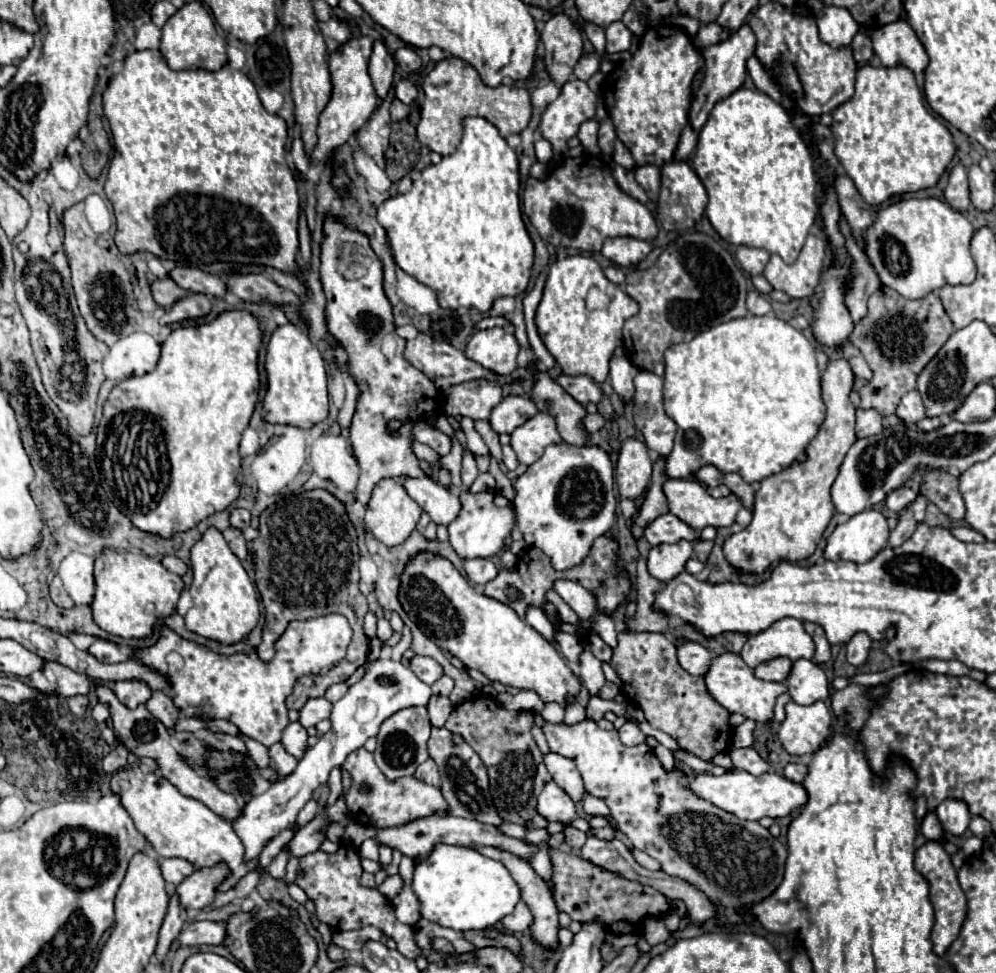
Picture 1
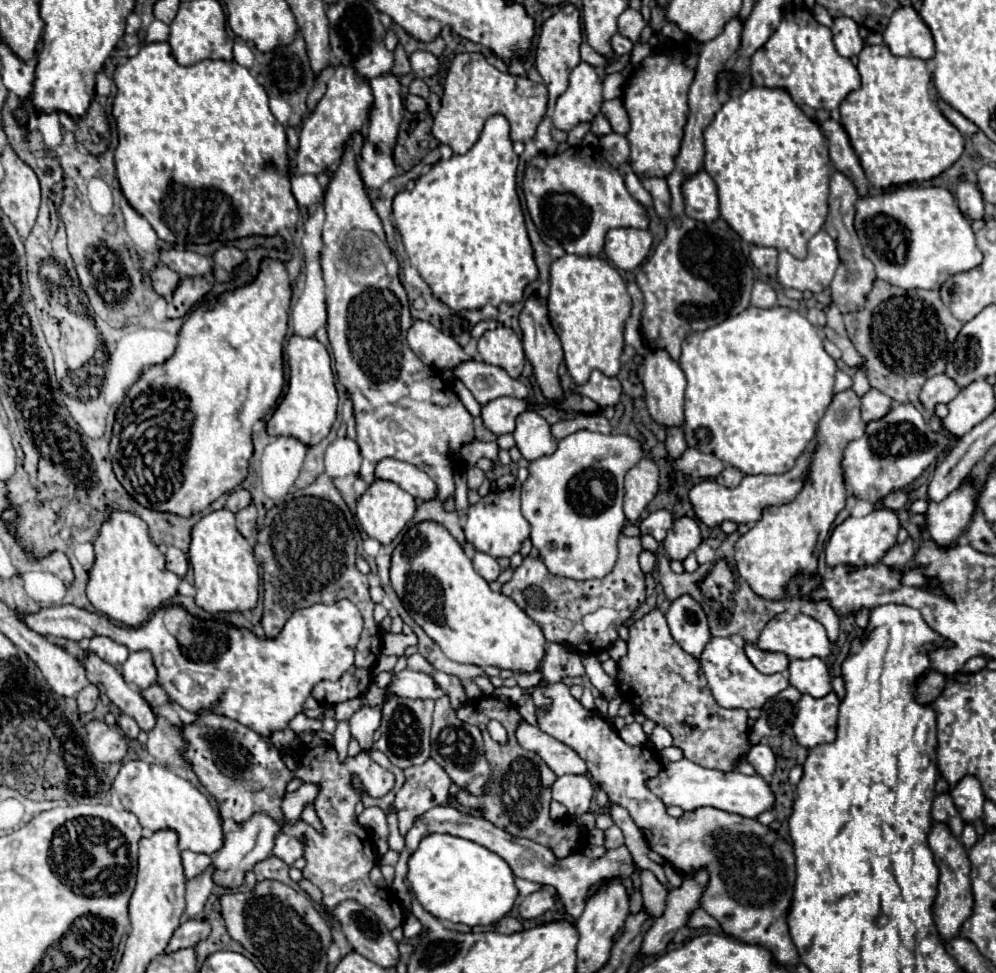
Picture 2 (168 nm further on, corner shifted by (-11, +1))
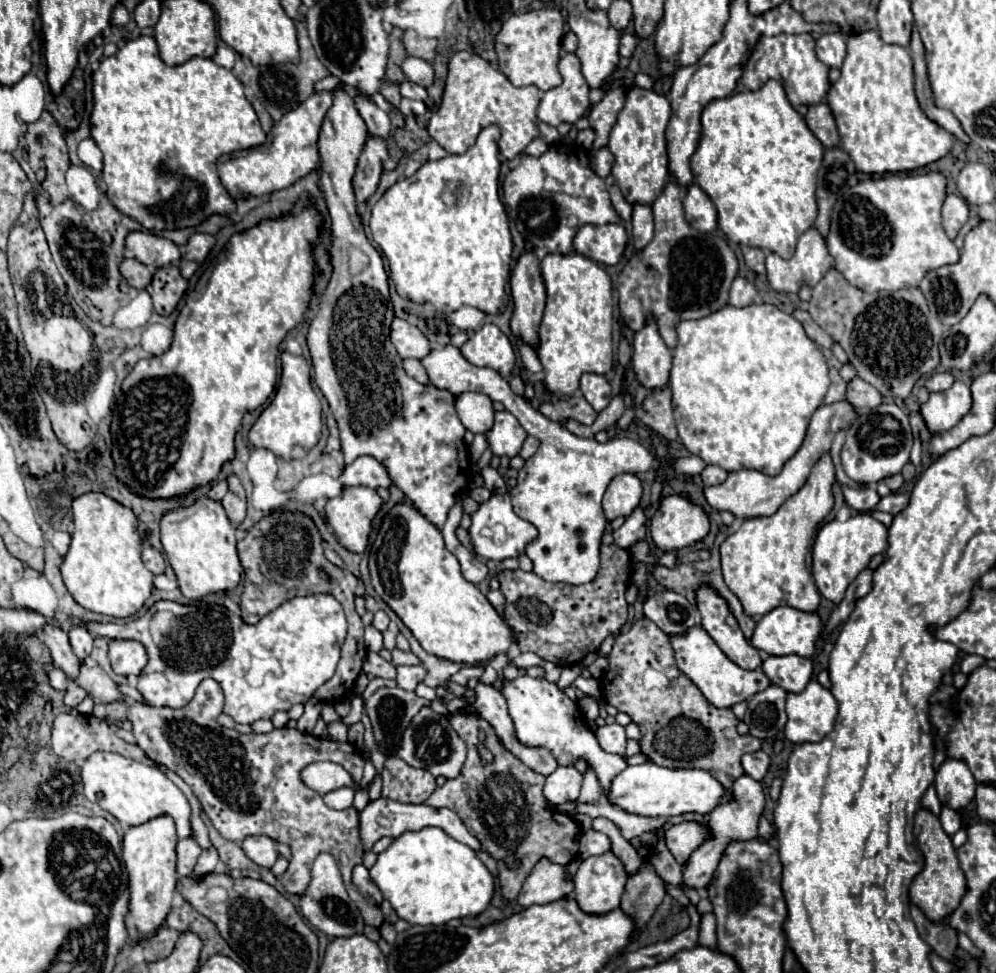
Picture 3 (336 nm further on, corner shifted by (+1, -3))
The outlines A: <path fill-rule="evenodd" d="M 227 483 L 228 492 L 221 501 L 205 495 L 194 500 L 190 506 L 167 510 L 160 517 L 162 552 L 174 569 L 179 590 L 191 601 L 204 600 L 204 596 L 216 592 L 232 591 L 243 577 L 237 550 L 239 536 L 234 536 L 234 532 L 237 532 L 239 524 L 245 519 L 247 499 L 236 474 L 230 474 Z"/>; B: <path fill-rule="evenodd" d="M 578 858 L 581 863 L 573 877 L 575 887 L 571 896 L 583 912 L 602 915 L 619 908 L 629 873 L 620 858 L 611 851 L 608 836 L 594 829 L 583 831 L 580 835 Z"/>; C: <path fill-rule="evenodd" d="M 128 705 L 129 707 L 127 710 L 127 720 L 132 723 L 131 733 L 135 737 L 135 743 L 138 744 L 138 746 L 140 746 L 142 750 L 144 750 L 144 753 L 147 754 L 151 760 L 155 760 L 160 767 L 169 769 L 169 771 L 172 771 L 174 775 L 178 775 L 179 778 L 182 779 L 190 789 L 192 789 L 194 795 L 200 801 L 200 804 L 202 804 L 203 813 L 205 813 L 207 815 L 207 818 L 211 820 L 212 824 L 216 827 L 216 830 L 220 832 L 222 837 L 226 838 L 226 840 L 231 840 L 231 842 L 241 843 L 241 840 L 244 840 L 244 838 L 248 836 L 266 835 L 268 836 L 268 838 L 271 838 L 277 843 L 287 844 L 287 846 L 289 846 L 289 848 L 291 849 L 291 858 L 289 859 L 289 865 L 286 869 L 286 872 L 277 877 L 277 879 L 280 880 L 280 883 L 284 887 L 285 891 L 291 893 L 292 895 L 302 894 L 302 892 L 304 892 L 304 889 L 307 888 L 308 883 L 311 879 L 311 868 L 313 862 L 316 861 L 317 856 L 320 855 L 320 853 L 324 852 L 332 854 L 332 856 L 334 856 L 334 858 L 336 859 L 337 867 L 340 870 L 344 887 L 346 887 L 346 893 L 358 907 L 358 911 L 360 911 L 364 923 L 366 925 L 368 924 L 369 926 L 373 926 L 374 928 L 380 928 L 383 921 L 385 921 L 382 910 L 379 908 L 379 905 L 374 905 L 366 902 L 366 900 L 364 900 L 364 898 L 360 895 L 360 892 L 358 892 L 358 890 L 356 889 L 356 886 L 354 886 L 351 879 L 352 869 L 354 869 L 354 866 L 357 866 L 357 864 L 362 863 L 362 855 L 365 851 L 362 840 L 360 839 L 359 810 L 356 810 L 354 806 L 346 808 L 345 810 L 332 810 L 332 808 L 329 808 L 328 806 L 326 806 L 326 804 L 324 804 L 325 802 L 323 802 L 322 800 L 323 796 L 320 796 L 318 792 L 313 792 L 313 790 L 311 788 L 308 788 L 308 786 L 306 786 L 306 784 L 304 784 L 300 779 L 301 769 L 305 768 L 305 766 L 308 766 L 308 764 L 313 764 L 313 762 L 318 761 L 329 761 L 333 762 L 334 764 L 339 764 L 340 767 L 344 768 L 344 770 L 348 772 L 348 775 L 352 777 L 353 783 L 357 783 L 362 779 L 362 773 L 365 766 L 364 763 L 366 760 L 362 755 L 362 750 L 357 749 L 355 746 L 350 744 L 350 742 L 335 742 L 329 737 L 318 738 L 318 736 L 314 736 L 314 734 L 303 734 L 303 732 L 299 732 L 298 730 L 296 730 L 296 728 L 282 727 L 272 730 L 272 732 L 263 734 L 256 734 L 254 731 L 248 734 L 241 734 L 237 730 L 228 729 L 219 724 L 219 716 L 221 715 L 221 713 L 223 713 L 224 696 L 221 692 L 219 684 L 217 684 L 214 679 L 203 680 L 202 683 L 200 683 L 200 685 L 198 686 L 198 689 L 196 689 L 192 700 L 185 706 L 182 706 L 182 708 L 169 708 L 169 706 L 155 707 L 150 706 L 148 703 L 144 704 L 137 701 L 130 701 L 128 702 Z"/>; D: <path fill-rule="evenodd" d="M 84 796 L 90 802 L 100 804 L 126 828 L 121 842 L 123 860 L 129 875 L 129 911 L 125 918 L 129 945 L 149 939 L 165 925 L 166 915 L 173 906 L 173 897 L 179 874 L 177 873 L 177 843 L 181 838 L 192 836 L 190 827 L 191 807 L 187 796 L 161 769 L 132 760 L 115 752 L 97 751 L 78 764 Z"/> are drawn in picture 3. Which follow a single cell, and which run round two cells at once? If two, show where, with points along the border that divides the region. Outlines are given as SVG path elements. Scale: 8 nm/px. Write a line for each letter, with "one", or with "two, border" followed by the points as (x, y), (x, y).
A: two, border (221, 501), (225, 514), (236, 529)
B: two, border (610, 851), (590, 855), (581, 860)
C: one
D: two, border (126, 828), (138, 825), (156, 815), (167, 813), (173, 819), (178, 839)

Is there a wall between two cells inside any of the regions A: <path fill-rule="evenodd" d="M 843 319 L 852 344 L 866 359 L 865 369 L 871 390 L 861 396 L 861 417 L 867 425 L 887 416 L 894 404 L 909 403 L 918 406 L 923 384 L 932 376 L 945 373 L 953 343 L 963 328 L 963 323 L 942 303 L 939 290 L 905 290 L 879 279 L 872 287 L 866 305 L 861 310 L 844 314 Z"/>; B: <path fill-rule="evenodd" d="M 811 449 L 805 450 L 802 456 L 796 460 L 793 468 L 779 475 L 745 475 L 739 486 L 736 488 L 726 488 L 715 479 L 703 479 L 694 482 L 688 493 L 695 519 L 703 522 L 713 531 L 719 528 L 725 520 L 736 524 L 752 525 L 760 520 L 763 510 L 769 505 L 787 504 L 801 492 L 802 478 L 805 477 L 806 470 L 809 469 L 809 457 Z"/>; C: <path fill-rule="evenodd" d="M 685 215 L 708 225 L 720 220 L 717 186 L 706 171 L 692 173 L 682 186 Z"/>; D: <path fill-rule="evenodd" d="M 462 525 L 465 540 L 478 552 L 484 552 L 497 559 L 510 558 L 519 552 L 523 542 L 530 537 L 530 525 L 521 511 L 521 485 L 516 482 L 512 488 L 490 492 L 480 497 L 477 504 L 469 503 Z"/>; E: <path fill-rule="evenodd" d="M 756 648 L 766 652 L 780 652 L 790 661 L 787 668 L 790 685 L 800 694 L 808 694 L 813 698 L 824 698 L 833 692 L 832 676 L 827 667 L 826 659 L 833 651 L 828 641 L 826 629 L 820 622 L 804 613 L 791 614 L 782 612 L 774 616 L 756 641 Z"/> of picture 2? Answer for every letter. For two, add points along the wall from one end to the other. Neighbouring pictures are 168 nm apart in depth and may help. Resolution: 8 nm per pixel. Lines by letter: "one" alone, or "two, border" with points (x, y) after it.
A: two, border (871, 388), (873, 387), (881, 391), (894, 403)
B: one
C: one
D: one
E: two, border (789, 659), (817, 656), (825, 660)

